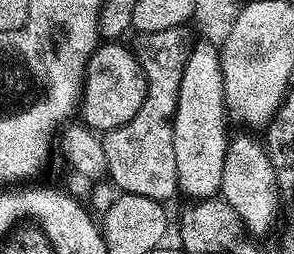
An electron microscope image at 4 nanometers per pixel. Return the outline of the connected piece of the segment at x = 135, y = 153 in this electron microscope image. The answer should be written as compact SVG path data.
M182 26L135 36L134 50L146 73L148 96L146 101L142 101L142 109L138 109L126 125L107 132L102 139L108 166L107 178L112 179L117 192L161 201L168 201L172 194L177 194L172 119L176 116L182 73L194 46L194 39L188 36L188 30L187 26Z

